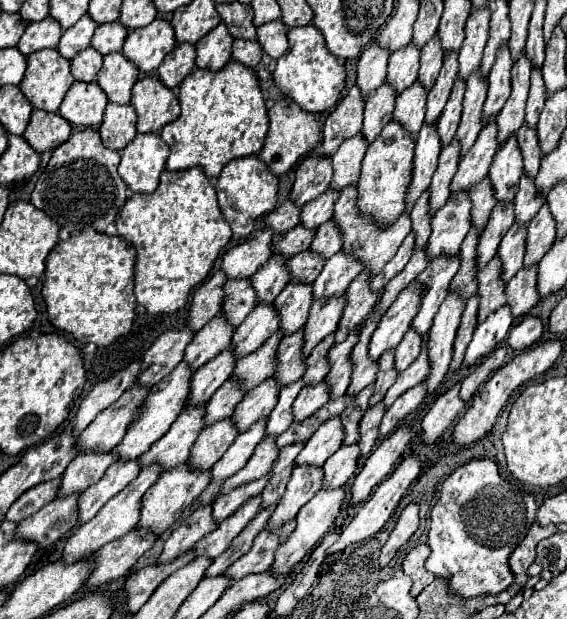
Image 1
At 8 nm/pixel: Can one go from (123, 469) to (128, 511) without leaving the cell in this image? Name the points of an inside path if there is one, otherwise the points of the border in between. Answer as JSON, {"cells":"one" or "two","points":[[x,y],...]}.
{"cells":"two","points":[[79,525],[93,520],[94,516],[118,492],[124,490],[132,480],[138,477],[142,468]]}

